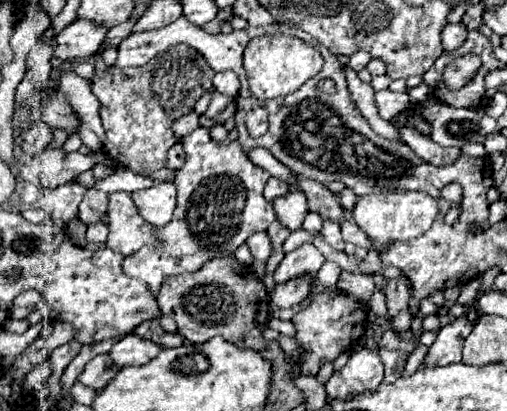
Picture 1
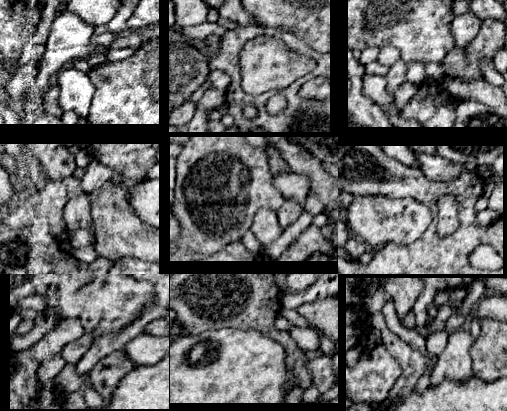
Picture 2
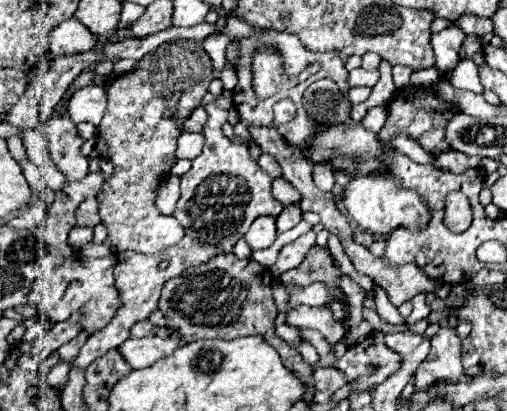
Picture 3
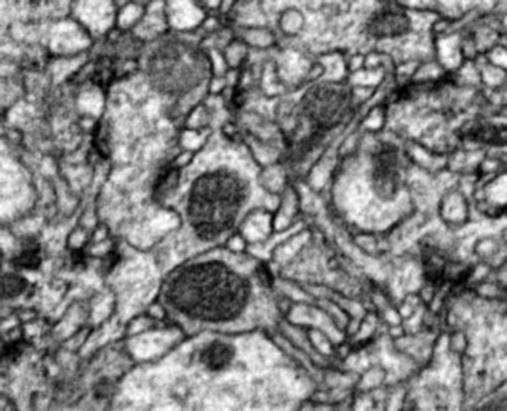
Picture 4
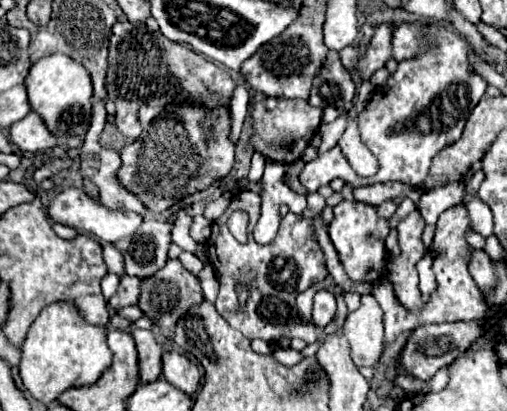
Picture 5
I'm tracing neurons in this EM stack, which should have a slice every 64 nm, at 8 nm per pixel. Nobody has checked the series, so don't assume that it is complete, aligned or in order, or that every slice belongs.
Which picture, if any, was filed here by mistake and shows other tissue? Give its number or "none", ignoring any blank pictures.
5

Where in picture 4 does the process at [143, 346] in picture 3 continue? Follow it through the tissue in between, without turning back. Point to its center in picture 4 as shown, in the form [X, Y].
[154, 344]

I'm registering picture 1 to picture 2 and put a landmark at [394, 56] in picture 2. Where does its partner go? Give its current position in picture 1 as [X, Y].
[381, 66]

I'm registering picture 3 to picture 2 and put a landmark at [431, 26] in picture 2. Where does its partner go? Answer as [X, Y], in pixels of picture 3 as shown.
[414, 37]

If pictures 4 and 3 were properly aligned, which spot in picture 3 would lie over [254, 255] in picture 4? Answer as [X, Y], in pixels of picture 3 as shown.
[257, 258]

